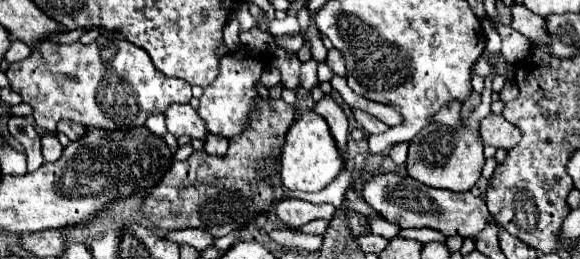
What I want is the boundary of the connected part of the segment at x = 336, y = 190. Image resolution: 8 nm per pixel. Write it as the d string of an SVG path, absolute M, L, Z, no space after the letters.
M343 169L341 174L320 192L309 193L302 191L290 191L288 198L299 198L301 200L309 201L313 204L329 203L335 206L336 209L341 205L343 195L353 178L353 172Z

